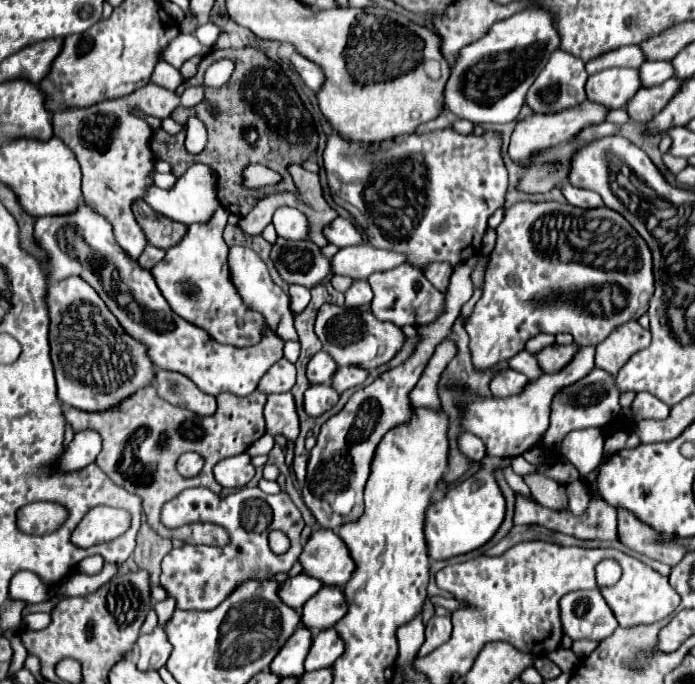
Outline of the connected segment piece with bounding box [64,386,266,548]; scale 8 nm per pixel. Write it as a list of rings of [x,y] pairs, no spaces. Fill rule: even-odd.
[[[148,386],[128,396],[128,400],[122,400],[116,408],[108,408],[108,412],[80,412],[78,408],[64,406],[64,416],[74,430],[98,430],[98,434],[102,436],[102,452],[96,458],[96,466],[104,470],[114,484],[142,498],[146,520],[154,532],[158,532],[164,538],[178,538],[190,544],[222,548],[230,540],[224,528],[216,524],[190,524],[176,530],[168,530],[160,524],[160,508],[166,500],[170,500],[188,486],[204,486],[220,494],[222,486],[216,484],[212,468],[222,458],[242,454],[252,442],[256,442],[264,434],[264,402],[266,396],[262,392],[252,392],[244,398],[234,394],[220,394],[218,412],[202,418],[190,410],[182,410],[164,402],[156,394],[156,388]],[[182,452],[198,452],[206,460],[198,476],[184,478],[176,472],[176,460]]]

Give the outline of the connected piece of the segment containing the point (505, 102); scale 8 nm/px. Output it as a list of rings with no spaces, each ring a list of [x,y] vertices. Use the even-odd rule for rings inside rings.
[[[526,8],[506,20],[498,20],[480,40],[464,46],[458,52],[458,60],[454,62],[450,78],[444,86],[444,102],[442,102],[444,110],[450,110],[458,118],[470,120],[472,124],[512,122],[524,104],[526,90],[540,74],[540,70],[546,66],[550,54],[558,48],[558,44],[560,44],[560,36],[552,26],[552,16],[542,8]]]

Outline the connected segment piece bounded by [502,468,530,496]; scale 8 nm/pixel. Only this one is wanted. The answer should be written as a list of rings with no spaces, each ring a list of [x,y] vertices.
[[[502,468],[502,472],[504,472],[504,476],[506,476],[506,482],[510,484],[510,488],[514,490],[514,492],[520,492],[520,494],[524,494],[524,496],[530,496],[530,490],[528,490],[528,486],[524,484],[524,480],[512,470],[512,468]]]

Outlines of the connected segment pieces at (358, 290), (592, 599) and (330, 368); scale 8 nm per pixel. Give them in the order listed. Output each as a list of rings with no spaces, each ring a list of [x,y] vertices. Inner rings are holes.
[[[356,280],[356,282],[352,282],[352,286],[344,292],[344,296],[346,296],[346,306],[348,308],[358,308],[358,306],[370,304],[372,290],[370,290],[368,280]]]
[[[598,590],[570,592],[560,602],[564,634],[572,640],[604,640],[616,628],[614,612]]]
[[[318,352],[308,362],[306,376],[308,376],[310,384],[324,384],[324,382],[330,382],[332,380],[334,370],[336,370],[336,362],[326,352]]]

